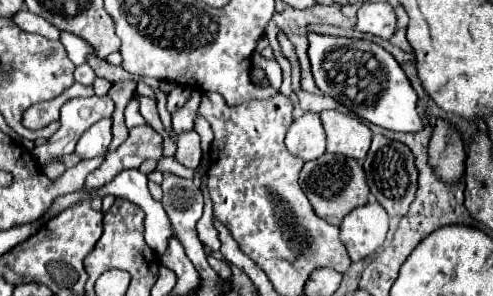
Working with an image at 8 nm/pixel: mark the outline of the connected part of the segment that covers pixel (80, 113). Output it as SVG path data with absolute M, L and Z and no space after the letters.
M91 96L91 98L73 98L61 108L61 128L55 132L45 146L39 146L35 156L41 164L63 154L71 154L81 134L97 120L111 118L113 100L109 96Z

